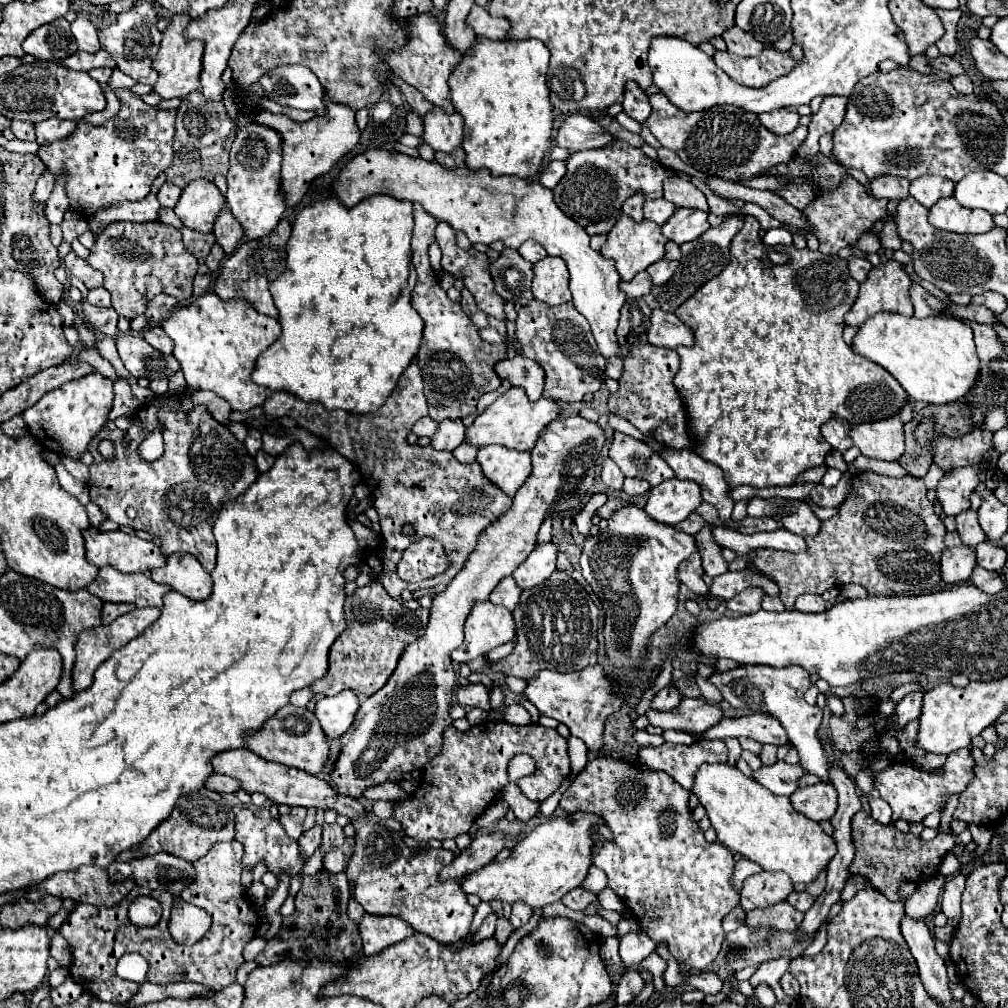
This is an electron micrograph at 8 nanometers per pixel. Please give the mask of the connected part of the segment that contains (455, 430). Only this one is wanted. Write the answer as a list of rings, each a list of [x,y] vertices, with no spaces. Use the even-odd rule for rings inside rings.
[[[442,421],[432,437],[432,447],[438,451],[454,451],[464,441],[464,435],[466,427],[462,421]]]

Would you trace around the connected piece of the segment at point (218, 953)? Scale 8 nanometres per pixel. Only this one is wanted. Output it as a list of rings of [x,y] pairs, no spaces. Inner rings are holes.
[[[238,841],[214,843],[206,857],[194,863],[196,881],[190,885],[180,899],[204,909],[212,917],[212,925],[206,935],[196,941],[192,947],[176,943],[168,933],[168,921],[174,897],[168,891],[150,891],[142,887],[134,887],[124,901],[106,909],[106,907],[90,907],[78,903],[76,909],[68,915],[60,933],[72,947],[72,967],[70,975],[76,983],[82,985],[84,991],[108,1003],[126,1003],[140,989],[140,983],[132,983],[120,979],[116,975],[116,963],[124,953],[140,953],[148,963],[150,971],[146,973],[146,981],[150,983],[176,983],[176,981],[194,981],[204,987],[212,987],[216,991],[232,985],[236,981],[236,971],[244,963],[242,949],[254,939],[256,927],[260,923],[258,911],[252,901],[242,893],[240,871],[242,871],[242,845]],[[138,895],[156,897],[162,905],[164,913],[156,927],[136,927],[128,919],[128,905]]]

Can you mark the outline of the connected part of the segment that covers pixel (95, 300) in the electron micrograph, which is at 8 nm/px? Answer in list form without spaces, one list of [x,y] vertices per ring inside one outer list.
[[[96,287],[88,293],[88,303],[96,305],[96,307],[112,307],[110,305],[110,293],[106,293],[106,289]]]

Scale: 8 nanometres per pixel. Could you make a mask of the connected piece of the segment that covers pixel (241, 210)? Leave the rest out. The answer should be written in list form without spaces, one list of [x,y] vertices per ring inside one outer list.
[[[246,123],[236,131],[236,141],[230,149],[230,171],[226,203],[244,229],[246,241],[264,239],[274,231],[282,213],[284,201],[280,195],[280,163],[282,163],[282,139],[272,129],[258,123]]]

